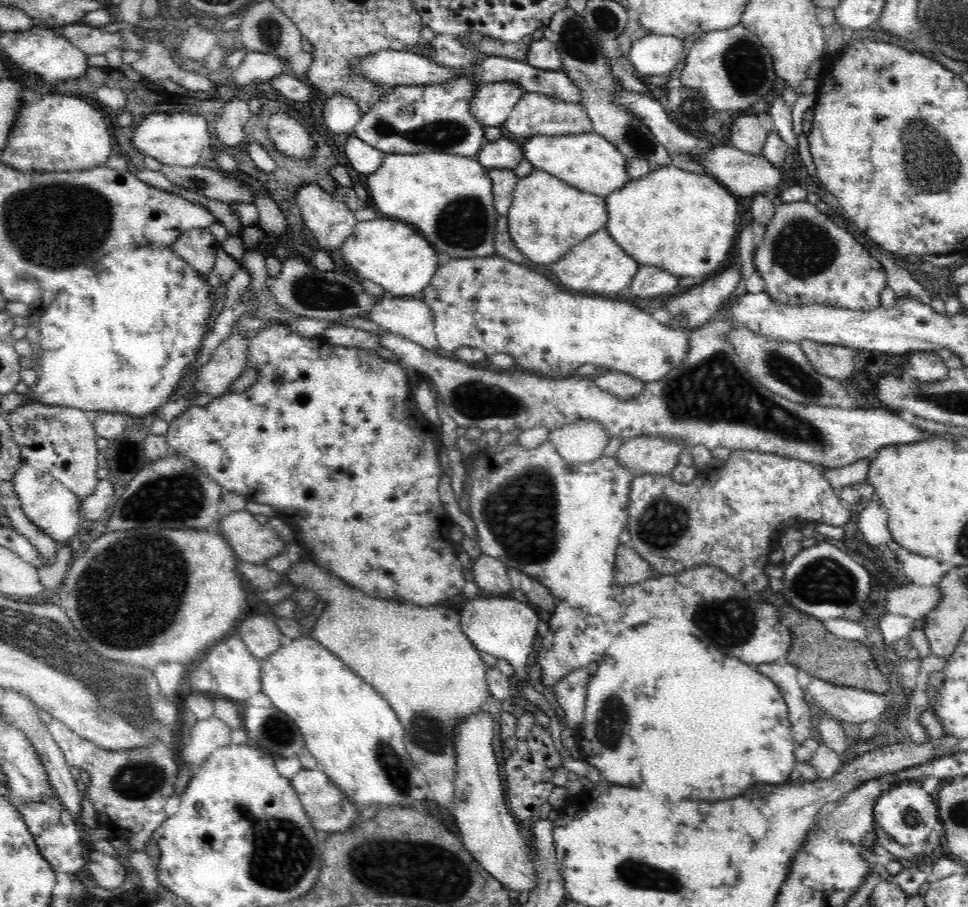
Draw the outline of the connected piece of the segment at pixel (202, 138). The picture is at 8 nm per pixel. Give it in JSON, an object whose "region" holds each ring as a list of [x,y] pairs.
{"region":[[[194,111],[192,114],[189,112],[176,112],[176,114],[150,114],[144,117],[140,124],[133,127],[130,136],[132,136],[132,144],[138,152],[144,154],[144,156],[152,156],[156,158],[160,164],[166,164],[168,166],[185,166],[190,168],[190,166],[196,166],[202,158],[202,152],[209,146],[209,136],[210,129],[212,127],[212,122],[206,121],[206,117],[198,114]]]}

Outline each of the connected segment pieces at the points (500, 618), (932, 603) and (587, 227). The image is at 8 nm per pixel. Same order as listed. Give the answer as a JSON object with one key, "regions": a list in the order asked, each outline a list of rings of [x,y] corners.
{"regions":[[[[494,594],[492,598],[478,598],[464,603],[463,608],[460,610],[460,626],[468,637],[468,640],[482,652],[487,652],[490,656],[501,658],[509,662],[515,670],[516,680],[527,680],[528,666],[535,656],[537,647],[537,630],[540,618],[538,612],[531,608],[527,603],[514,600],[512,598],[505,598]]],[[[910,582],[888,592],[885,610],[890,614],[922,619],[938,604],[940,599],[942,599],[942,593],[936,584],[918,586]]],[[[534,169],[530,174],[522,177],[516,183],[513,201],[507,214],[509,233],[520,252],[536,264],[548,266],[560,260],[573,246],[592,236],[594,232],[605,228],[608,211],[605,197],[574,188],[562,179],[548,174],[548,172]]]]}

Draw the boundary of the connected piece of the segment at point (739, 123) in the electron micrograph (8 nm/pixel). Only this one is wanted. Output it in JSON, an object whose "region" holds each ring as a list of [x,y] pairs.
{"region":[[[748,112],[745,116],[738,117],[732,126],[732,138],[730,146],[745,152],[760,156],[766,142],[768,133],[760,125],[759,116],[756,113]]]}

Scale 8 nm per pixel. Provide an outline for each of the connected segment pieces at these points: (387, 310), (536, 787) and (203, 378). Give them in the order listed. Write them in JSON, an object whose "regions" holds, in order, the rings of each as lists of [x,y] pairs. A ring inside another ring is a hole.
{"regions":[[[[383,296],[377,300],[367,319],[384,331],[402,336],[427,350],[439,348],[432,311],[421,300]]],[[[537,722],[526,740],[519,740],[516,751],[505,760],[508,781],[507,798],[514,816],[521,821],[532,819],[548,803],[548,797],[556,787],[553,781],[555,770],[561,765],[560,752],[554,746],[550,729]]],[[[236,332],[216,348],[212,358],[199,368],[198,378],[194,382],[198,395],[210,394],[216,397],[228,392],[230,384],[247,370],[246,350],[250,350],[250,338]]]]}

